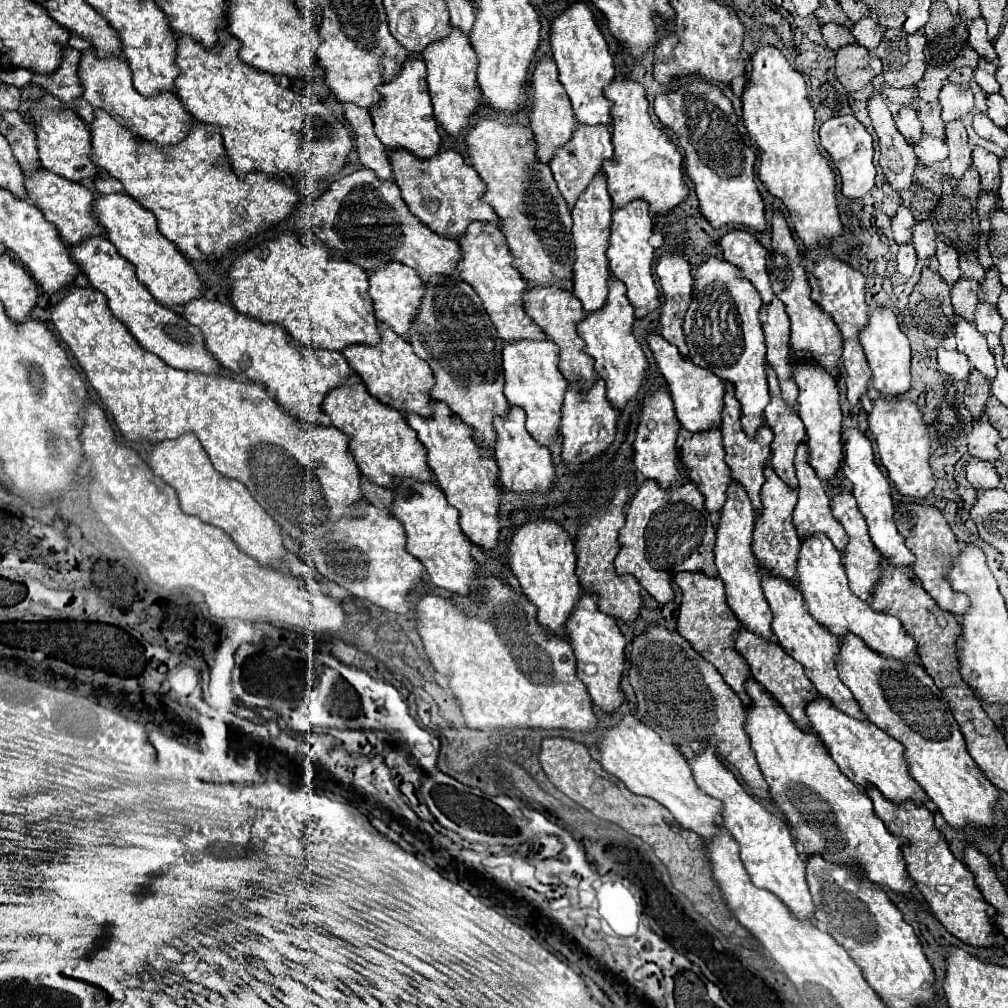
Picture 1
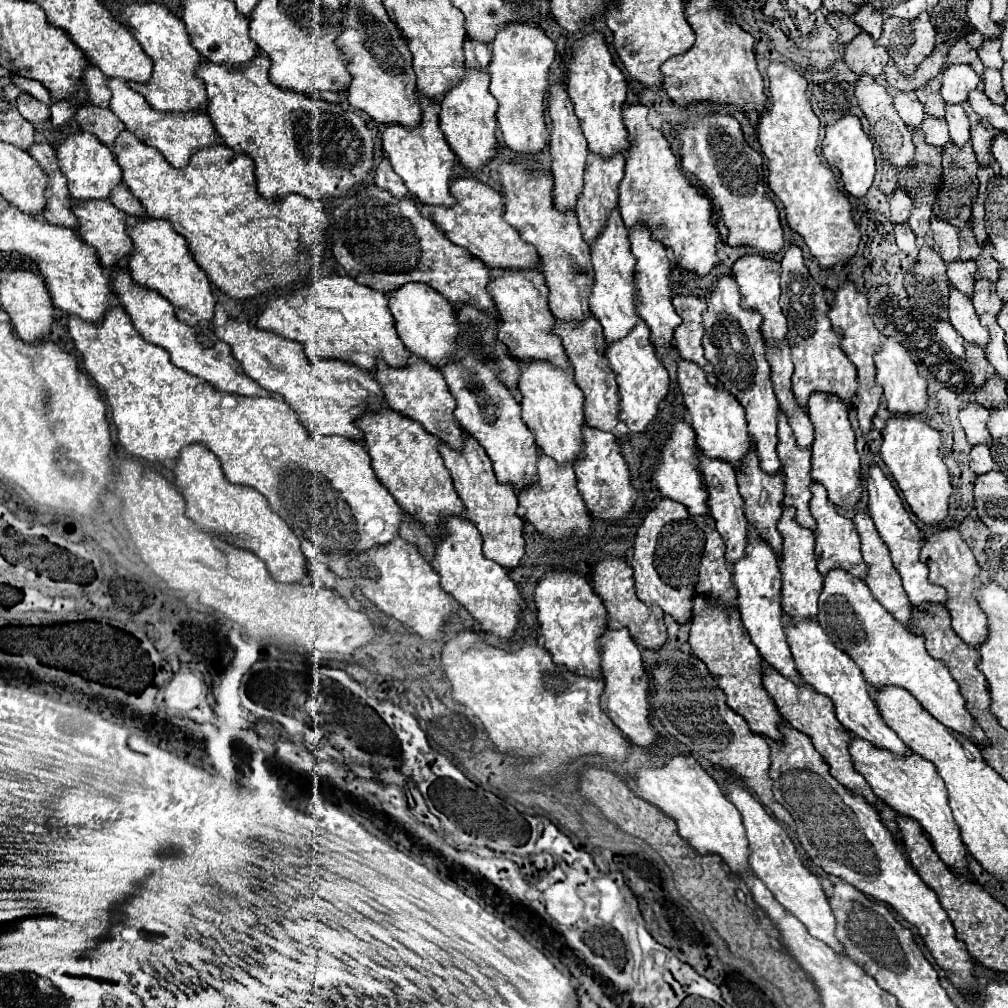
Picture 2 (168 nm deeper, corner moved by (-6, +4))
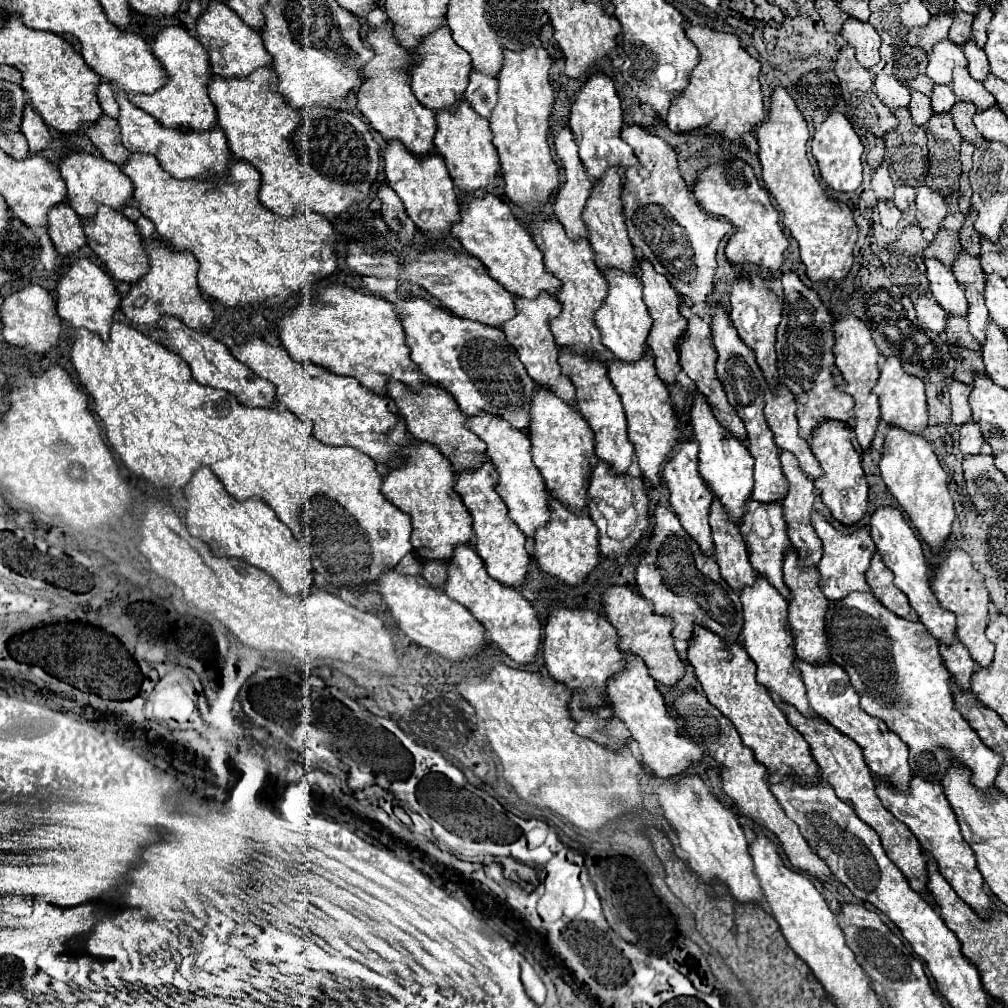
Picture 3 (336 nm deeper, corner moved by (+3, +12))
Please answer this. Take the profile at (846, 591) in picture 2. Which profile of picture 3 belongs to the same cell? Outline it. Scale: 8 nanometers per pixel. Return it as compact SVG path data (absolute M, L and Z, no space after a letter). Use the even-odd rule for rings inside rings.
M853 592L837 604L831 604L827 612L827 638L829 650L835 664L839 664L847 674L861 698L861 708L871 716L883 720L889 730L893 730L909 748L909 766L913 776L941 784L951 762L959 762L969 768L971 784L981 792L995 788L995 778L1003 764L1003 758L989 750L963 714L955 708L955 698L951 690L951 674L941 658L937 640L927 632L921 622L907 622L893 616L871 592Z

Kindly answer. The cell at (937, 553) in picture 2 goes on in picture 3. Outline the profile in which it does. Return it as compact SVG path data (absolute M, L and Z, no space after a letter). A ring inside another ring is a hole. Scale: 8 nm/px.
M951 550L941 556L941 566L933 570L933 580L931 580L933 592L939 600L939 604L953 612L957 616L957 626L959 626L959 640L961 644L971 652L971 658L979 666L991 666L993 660L993 644L987 640L985 630L987 630L987 620L989 620L989 592L983 584L983 576L973 568L971 558L961 552L961 550Z

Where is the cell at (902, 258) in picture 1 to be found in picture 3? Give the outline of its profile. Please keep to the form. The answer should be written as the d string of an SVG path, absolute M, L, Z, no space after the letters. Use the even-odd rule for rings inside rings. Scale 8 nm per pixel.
M879 200L879 202L877 202L877 210L879 210L879 214L881 214L881 224L883 224L885 228L889 228L889 230L897 228L897 224L899 224L899 220L901 220L901 212L895 208L893 200Z

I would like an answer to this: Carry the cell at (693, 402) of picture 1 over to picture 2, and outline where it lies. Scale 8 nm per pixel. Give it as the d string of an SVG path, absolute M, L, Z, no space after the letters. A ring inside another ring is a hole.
M678 360L678 384L684 394L684 404L692 422L692 428L696 432L696 444L708 458L720 458L726 462L732 462L736 468L736 462L748 452L748 428L744 420L744 408L738 404L738 400L718 384L710 384L706 378L706 372L692 364L690 360Z

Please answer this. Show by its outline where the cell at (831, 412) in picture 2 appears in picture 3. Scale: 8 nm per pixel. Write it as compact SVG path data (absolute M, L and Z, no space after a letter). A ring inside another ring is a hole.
M829 420L829 422L821 424L813 434L815 436L811 440L811 450L813 450L815 458L819 460L821 468L825 470L825 476L821 476L813 484L815 484L815 488L821 490L823 504L831 510L831 516L841 524L849 526L849 524L861 522L865 518L867 506L869 506L869 484L867 484L865 472L861 468L859 454L853 448L851 430L841 422Z

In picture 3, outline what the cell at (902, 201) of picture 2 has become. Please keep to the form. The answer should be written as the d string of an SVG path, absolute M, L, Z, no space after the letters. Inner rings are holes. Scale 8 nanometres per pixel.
M881 164L879 168L873 170L871 186L873 186L877 198L881 198L881 200L889 200L889 198L893 198L893 190L895 190L895 186L893 186L893 180L891 180L891 176L889 176L885 164Z

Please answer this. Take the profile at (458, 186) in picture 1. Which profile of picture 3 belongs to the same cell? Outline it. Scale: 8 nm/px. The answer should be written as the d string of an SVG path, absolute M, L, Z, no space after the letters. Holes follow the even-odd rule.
M489 192L469 194L461 202L461 222L451 228L451 234L459 238L463 248L479 258L493 280L503 284L511 294L519 298L535 298L541 292L551 296L559 294L559 280L545 270L543 252L535 246L529 230L519 224L507 204Z

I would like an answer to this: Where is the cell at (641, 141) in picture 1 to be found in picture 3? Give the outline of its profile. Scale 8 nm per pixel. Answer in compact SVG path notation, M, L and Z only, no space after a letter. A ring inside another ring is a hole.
M623 126L621 138L633 148L633 154L649 172L647 176L639 176L635 168L627 168L625 172L623 208L631 244L639 248L643 260L649 260L659 274L667 276L669 284L689 306L707 302L715 284L717 246L723 238L733 234L733 224L725 218L711 216L701 208L699 200L689 192L689 186L679 172L677 156L667 142L647 134L639 126Z

